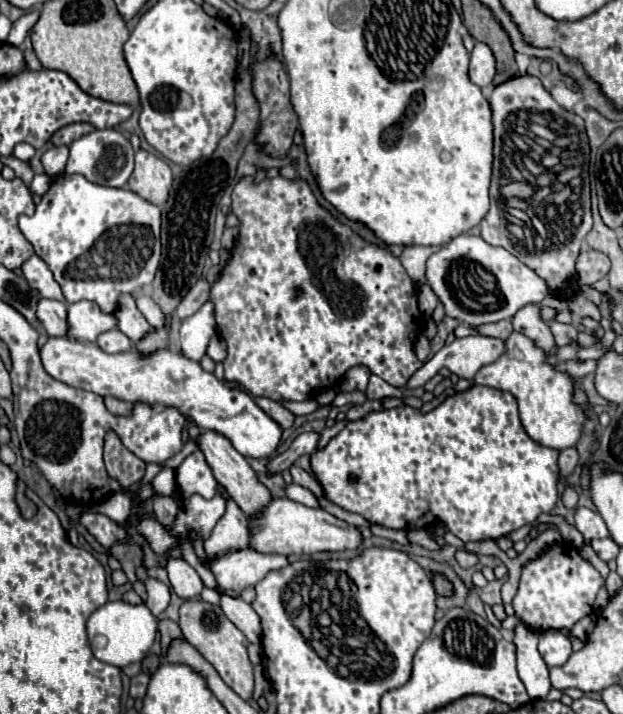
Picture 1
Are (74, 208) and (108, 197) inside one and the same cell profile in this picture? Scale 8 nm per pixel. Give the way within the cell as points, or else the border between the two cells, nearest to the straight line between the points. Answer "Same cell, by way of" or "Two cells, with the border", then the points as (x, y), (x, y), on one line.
Same cell, by way of (91, 203)

